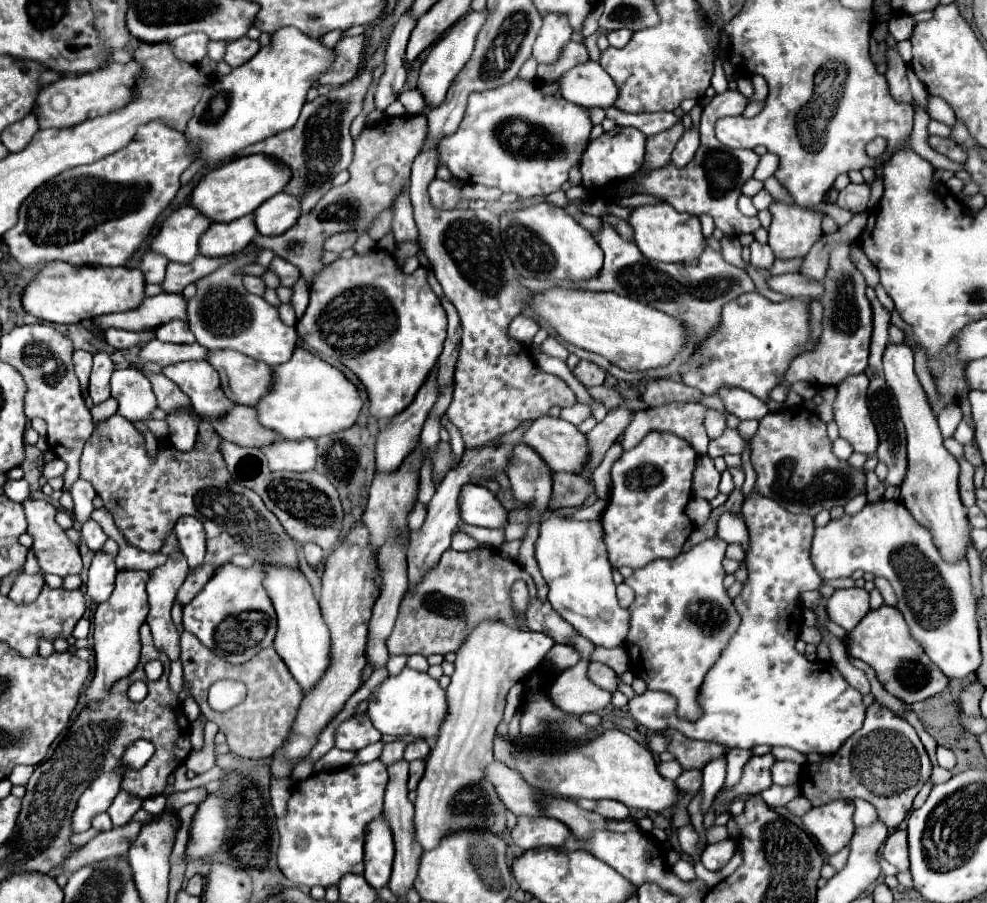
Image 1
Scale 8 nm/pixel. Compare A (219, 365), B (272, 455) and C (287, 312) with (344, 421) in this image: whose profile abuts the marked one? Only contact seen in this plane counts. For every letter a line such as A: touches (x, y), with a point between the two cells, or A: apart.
A: touches (269, 388)
B: touches (297, 439)
C: apart

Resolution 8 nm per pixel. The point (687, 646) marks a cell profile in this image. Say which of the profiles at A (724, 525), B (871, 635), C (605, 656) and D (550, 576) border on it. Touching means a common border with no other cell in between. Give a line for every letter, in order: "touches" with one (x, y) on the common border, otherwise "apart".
A: touches (721, 539)
B: apart
C: touches (628, 655)
D: touches (629, 626)

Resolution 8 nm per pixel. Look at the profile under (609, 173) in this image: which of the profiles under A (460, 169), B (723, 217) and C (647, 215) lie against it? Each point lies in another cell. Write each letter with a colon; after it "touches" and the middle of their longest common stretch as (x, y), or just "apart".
A: touches (583, 152)
B: touches (635, 174)
C: apart

